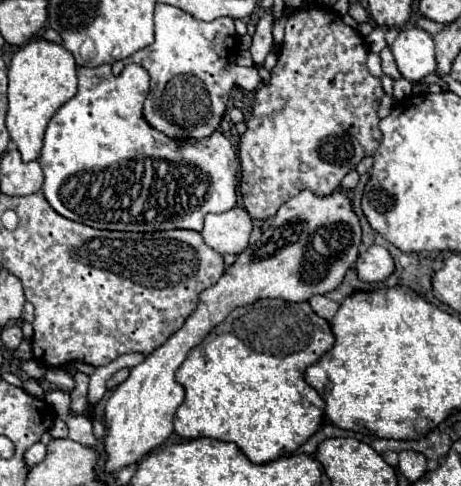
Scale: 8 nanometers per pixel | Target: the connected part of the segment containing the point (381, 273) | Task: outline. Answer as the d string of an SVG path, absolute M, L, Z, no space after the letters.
M372 245L358 255L356 273L362 281L378 283L388 279L392 271L394 271L394 261L382 245Z

